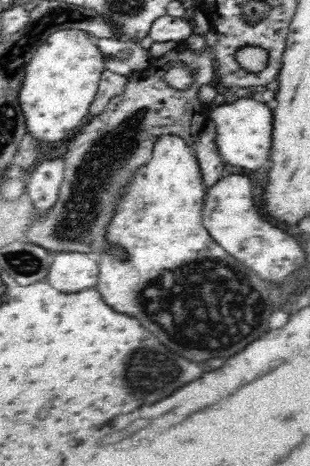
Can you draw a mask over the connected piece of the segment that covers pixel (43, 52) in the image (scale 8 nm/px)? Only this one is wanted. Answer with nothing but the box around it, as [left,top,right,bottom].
[20,26,107,143]

